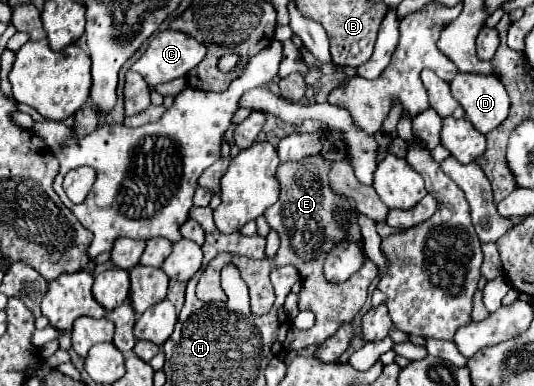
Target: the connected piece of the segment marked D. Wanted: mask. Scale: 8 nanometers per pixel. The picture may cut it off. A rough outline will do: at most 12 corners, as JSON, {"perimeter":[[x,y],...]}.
{"perimeter":[[459,73],[451,93],[481,133],[499,127],[509,95],[495,75]]}

